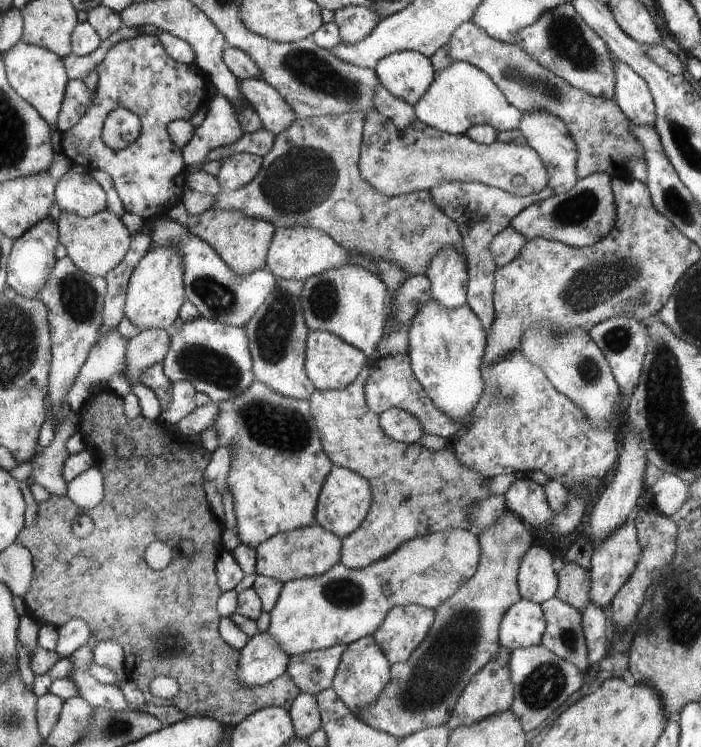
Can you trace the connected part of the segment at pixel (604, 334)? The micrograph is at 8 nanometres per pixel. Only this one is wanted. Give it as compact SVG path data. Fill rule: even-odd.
M611 317L592 326L587 333L609 365L620 394L629 397L637 386L647 344L643 323L629 317Z

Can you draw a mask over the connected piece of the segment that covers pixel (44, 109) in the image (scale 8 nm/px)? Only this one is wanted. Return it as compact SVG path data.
M21 40L6 52L4 62L14 89L43 115L52 128L57 128L59 115L66 100L68 82L71 79L67 74L64 59L56 52L47 50L46 47Z

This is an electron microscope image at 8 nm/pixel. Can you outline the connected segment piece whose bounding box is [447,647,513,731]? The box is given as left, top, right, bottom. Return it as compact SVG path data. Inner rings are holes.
M505 647L499 648L498 652L483 665L463 688L463 694L459 697L458 705L455 707L454 716L448 722L451 731L460 726L470 725L483 720L495 713L510 710L513 704L513 682L510 678L510 650Z

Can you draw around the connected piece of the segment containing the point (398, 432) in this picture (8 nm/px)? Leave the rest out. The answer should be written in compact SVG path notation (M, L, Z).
M397 407L380 414L380 425L388 437L407 444L418 443L426 433L414 414Z

